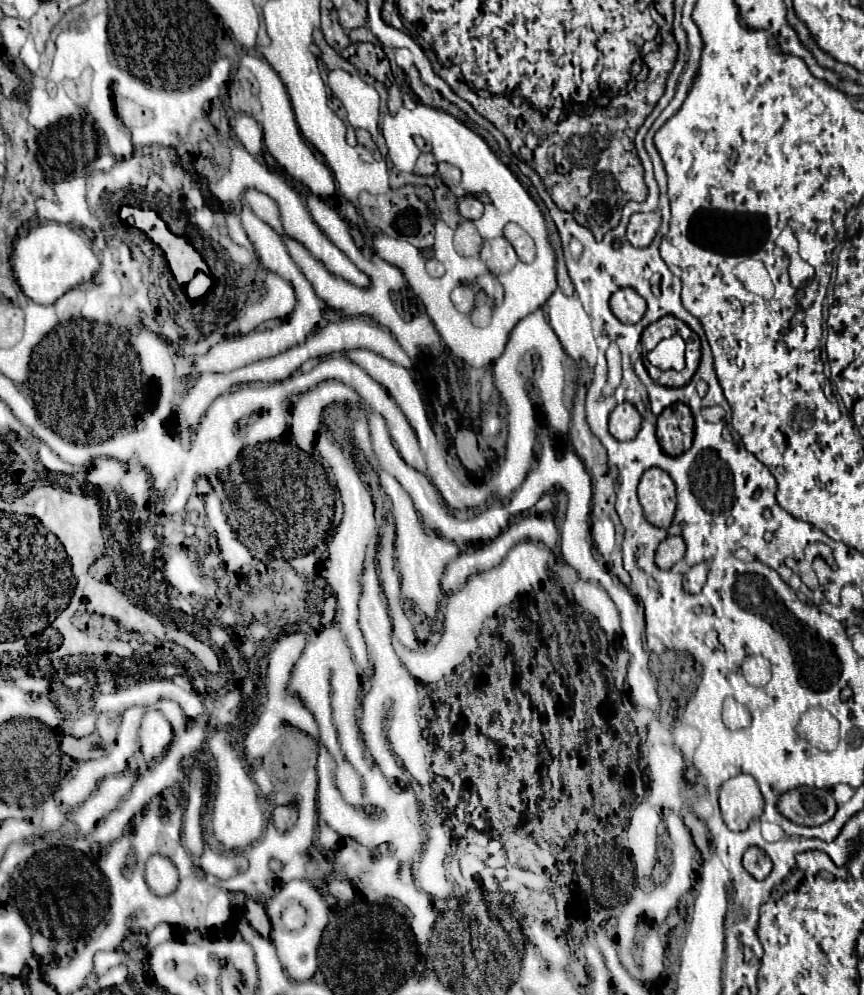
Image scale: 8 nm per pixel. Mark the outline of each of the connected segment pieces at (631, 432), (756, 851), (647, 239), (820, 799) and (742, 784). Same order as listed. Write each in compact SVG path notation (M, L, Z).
M630 402L618 404L610 414L610 434L616 440L636 438L640 432L640 424L642 424L642 416Z
M756 846L746 850L742 864L756 880L764 880L772 872L772 860L768 860L768 854Z
M640 212L640 214L630 216L626 236L632 246L646 248L652 244L658 228L660 228L660 212L648 212L648 214Z
M800 786L780 796L778 808L794 824L820 826L836 814L836 800L830 790Z
M740 774L730 778L720 788L720 810L724 824L734 830L742 832L754 818L760 818L764 810L762 792L756 780L748 774Z

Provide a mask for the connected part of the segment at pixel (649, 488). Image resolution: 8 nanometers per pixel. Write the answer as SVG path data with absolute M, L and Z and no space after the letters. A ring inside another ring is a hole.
M650 468L644 472L638 484L638 498L650 524L658 528L668 528L672 524L676 510L676 488L664 470Z

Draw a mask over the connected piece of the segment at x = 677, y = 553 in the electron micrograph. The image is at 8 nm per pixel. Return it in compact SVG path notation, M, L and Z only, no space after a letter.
M668 536L666 540L660 542L656 550L656 566L662 570L670 570L676 562L684 558L684 552L686 552L686 544L682 536Z

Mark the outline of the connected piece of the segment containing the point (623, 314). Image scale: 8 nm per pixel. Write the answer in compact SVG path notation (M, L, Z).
M618 288L610 296L610 308L620 322L636 324L646 312L646 300L632 288Z

